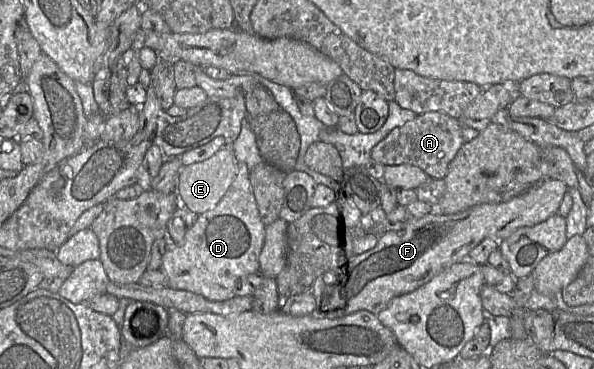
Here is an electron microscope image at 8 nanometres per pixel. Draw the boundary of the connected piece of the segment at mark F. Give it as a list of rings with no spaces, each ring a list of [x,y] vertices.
[[[544,178],[528,191],[507,202],[477,204],[454,214],[428,213],[421,218],[410,218],[402,229],[388,231],[379,236],[378,243],[372,250],[355,255],[343,266],[318,276],[309,289],[315,298],[315,309],[311,316],[316,319],[333,319],[361,310],[378,314],[387,308],[393,298],[415,291],[442,271],[467,260],[471,250],[483,240],[504,240],[521,227],[537,225],[557,214],[567,192],[568,187],[564,182]]]

